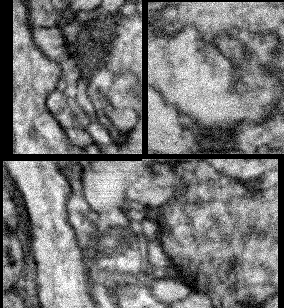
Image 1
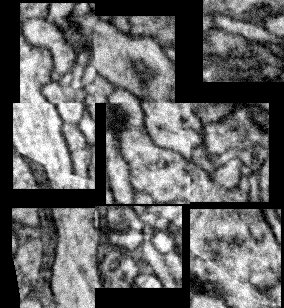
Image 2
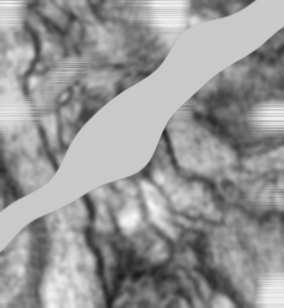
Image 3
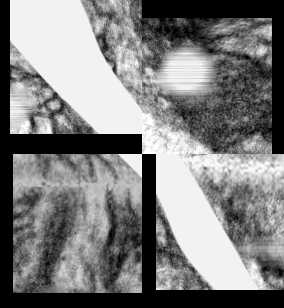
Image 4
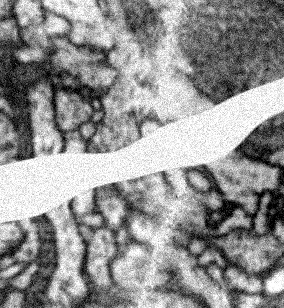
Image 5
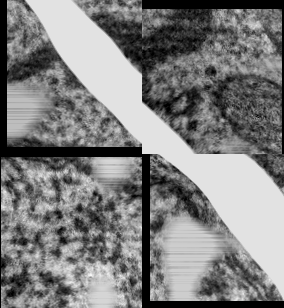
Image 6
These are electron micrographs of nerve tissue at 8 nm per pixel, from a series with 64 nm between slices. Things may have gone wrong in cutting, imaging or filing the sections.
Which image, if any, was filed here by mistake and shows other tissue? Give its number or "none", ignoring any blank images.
6

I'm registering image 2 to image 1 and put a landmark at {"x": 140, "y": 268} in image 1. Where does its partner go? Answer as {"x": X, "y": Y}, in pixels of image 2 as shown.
{"x": 135, "y": 250}

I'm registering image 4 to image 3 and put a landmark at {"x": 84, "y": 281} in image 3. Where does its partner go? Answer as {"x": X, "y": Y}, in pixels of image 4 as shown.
{"x": 94, "y": 254}

